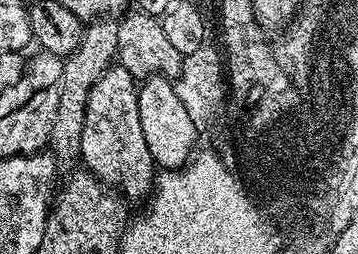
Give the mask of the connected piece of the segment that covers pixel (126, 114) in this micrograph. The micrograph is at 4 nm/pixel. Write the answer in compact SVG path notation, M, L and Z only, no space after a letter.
M117 64L110 67L104 72L104 76L100 76L100 80L96 80L96 84L92 84L92 92L88 92L88 108L84 112L84 136L80 140L80 152L82 153L80 162L85 169L89 170L99 182L107 187L113 188L123 199L142 198L145 199L151 193L154 180L156 177L156 163L152 152L148 152L148 144L144 140L144 128L140 128L140 104L138 103L138 86L136 79L130 75L128 68Z

